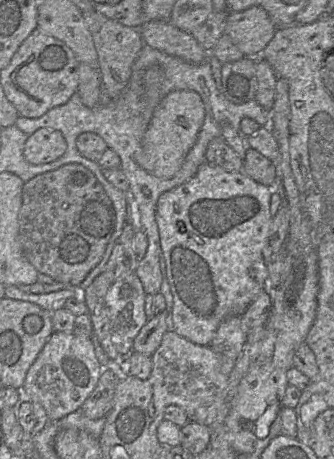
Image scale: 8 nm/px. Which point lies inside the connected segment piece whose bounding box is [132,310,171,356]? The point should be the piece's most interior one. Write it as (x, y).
(149, 338)

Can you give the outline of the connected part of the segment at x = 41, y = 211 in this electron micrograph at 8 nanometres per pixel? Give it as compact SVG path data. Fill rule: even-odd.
M78 163L39 174L23 185L19 234L27 260L56 282L79 286L102 260L115 230L111 199L95 175Z

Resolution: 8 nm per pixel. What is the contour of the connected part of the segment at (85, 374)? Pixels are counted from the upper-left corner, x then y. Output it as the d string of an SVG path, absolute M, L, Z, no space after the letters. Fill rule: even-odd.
M53 331L28 370L22 393L31 402L41 404L50 421L57 421L83 405L95 389L102 370L91 337Z

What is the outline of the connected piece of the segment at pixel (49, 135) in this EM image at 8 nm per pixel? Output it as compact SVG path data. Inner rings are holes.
M40 128L27 137L23 156L32 165L42 165L59 159L66 149L67 144L60 131Z

